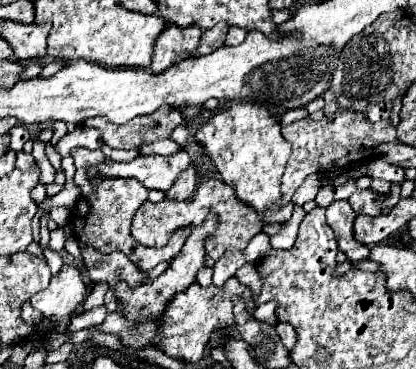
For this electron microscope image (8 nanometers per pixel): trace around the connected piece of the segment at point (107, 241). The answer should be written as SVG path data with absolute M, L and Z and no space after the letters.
M74 148L72 150L72 158L74 158L74 164L76 164L76 184L80 186L82 190L82 200L78 202L76 210L80 214L80 222L84 226L84 230L80 232L80 244L90 244L94 246L96 250L100 252L114 252L114 250L120 250L124 252L142 272L148 272L152 270L156 264L168 260L168 258L174 258L176 254L180 254L188 234L190 234L190 228L184 228L184 230L178 230L170 244L164 246L164 248L146 248L142 244L138 244L132 234L130 234L130 220L132 220L132 214L136 212L136 208L146 200L146 194L148 190L144 188L144 184L140 184L138 180L124 180L124 178L106 178L106 180L100 180L98 186L94 188L92 180L86 178L86 172L90 166L96 166L100 162L106 162L108 158L102 154L102 150L86 150L86 148Z

